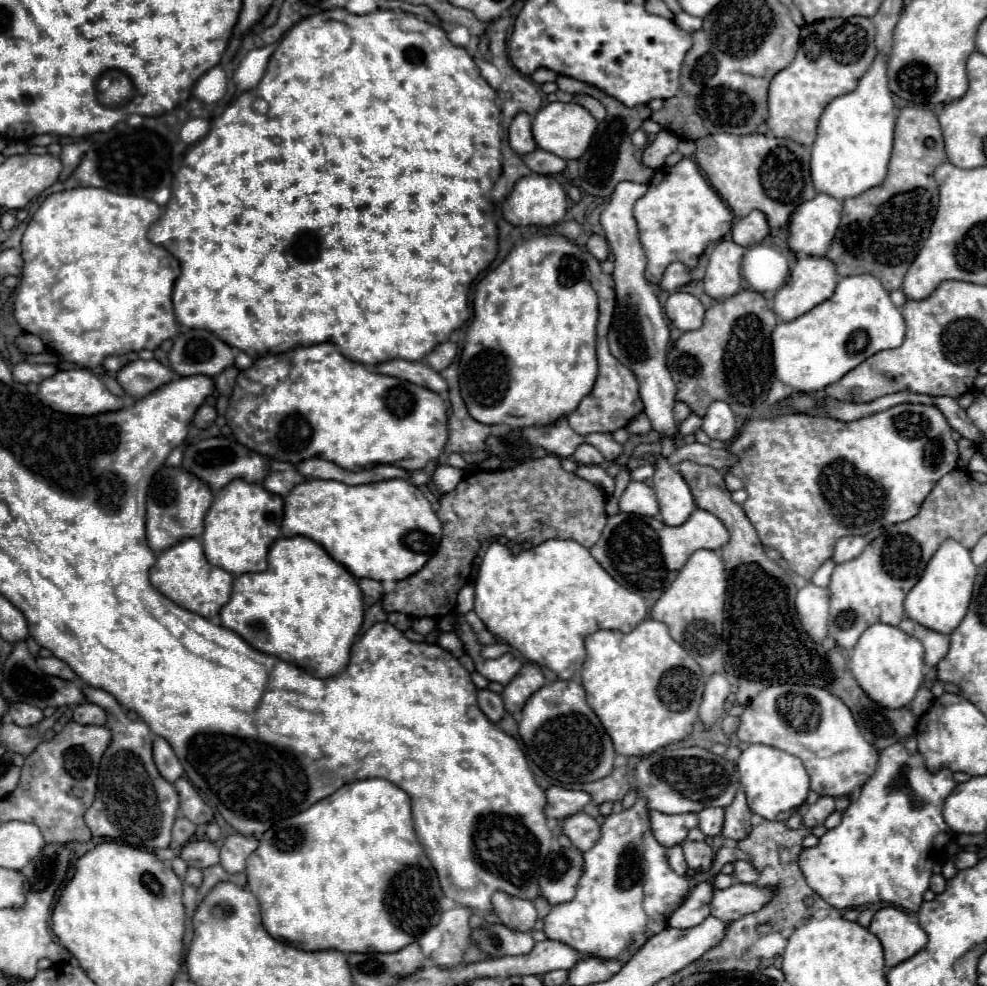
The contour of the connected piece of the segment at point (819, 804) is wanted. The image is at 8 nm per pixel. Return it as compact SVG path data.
M829 796L819 798L815 804L807 806L803 810L803 824L813 828L813 826L821 826L825 822L825 818L835 810L835 800Z

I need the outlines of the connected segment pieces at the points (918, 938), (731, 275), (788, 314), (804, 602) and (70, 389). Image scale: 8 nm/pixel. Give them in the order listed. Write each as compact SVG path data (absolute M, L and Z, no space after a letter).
M893 906L881 908L875 914L869 930L883 944L887 968L909 960L927 944L927 934L921 930L921 926L907 912Z
M719 240L711 250L703 286L713 300L727 298L739 292L743 250L745 248L737 246L733 240Z
M803 254L797 258L795 268L791 270L791 278L789 282L775 294L773 298L773 312L783 320L789 322L793 318L799 318L801 314L809 312L813 306L825 302L825 298L829 298L835 290L839 282L839 276L835 272L835 266L827 260L827 258L805 258Z
M807 584L797 592L795 608L805 626L805 632L815 640L823 642L827 636L827 622L829 622L829 590L823 586Z
M65 368L65 370L57 370L53 376L45 378L39 384L39 392L37 398L63 414L73 414L73 416L93 416L93 414L103 414L103 412L113 412L125 406L125 400L111 394L105 384L91 372L85 368Z

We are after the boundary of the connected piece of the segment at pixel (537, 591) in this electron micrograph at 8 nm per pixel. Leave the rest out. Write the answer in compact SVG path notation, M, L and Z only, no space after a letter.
M545 540L513 554L491 542L475 582L475 614L527 660L569 680L585 660L585 636L597 630L633 630L647 616L645 600L617 584L585 546L575 540Z

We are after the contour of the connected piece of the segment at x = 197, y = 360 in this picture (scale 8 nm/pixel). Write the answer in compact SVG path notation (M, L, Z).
M185 330L169 350L169 364L179 376L209 376L215 378L225 368L233 366L235 350L207 330Z

